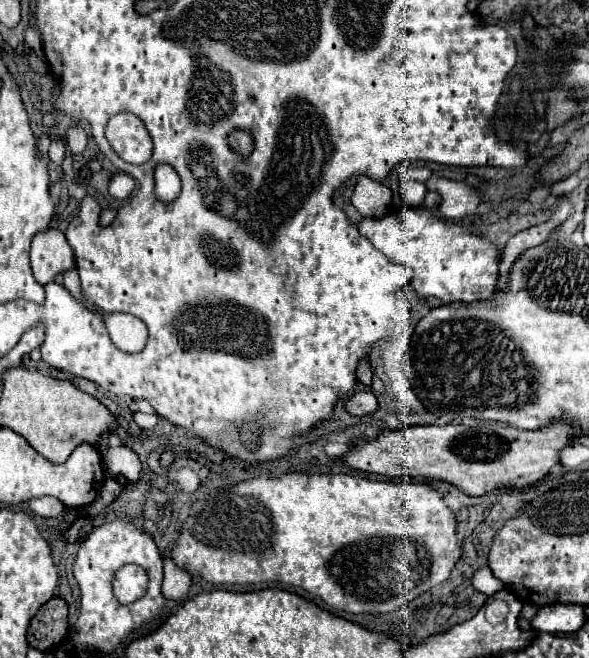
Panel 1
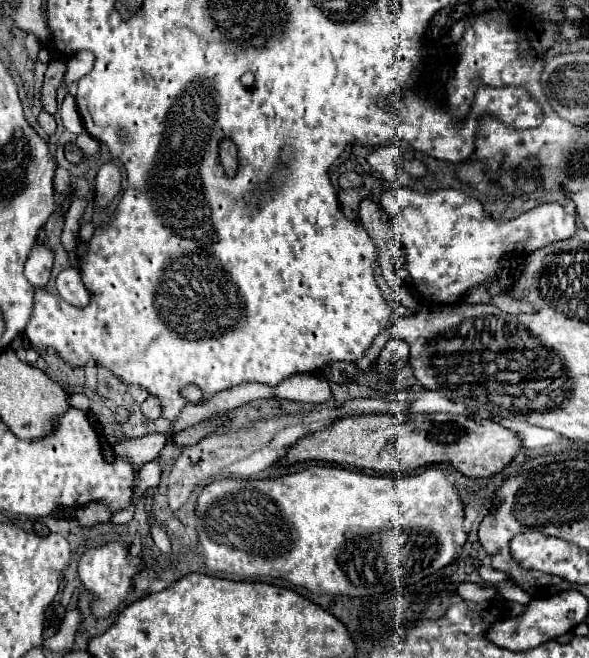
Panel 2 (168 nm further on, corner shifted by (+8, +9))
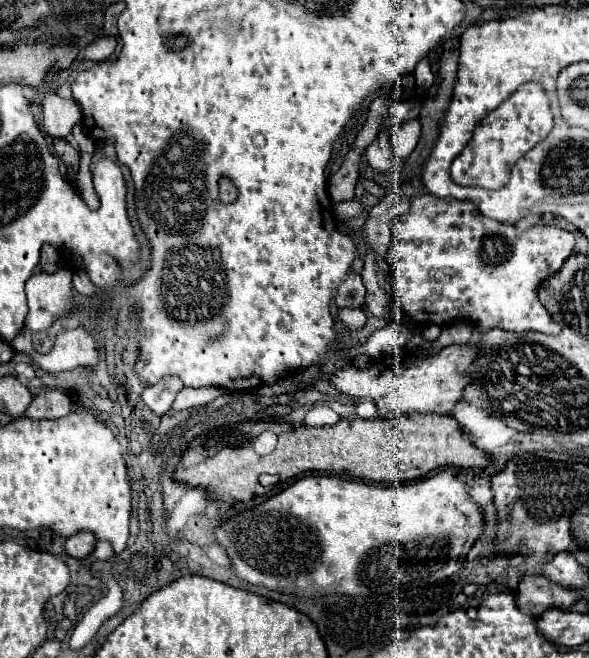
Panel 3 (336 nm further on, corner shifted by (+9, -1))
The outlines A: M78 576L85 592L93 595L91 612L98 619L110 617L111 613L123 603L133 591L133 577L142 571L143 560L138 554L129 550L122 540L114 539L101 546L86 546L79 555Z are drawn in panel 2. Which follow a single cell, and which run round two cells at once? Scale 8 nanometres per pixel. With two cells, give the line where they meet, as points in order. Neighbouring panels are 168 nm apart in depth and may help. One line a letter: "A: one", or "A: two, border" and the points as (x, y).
A: one

